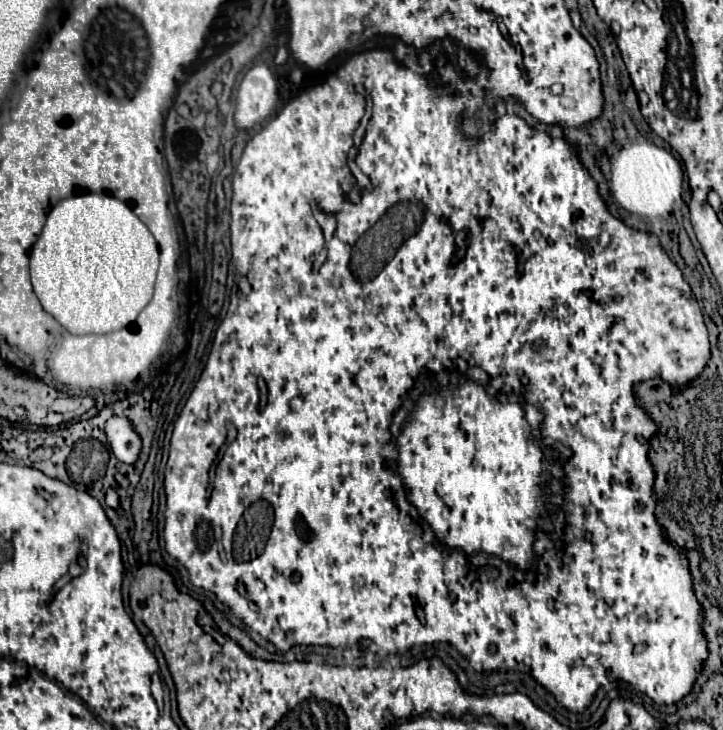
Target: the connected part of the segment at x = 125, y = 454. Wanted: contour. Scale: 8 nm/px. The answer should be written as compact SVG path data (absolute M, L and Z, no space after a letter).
M114 415L106 421L104 433L108 437L114 457L126 465L134 465L140 455L140 449L142 449L142 439L134 431L132 421L128 417Z

